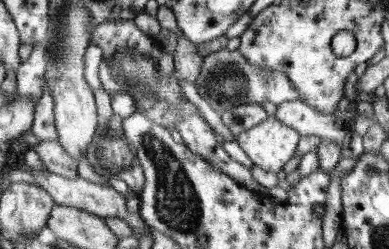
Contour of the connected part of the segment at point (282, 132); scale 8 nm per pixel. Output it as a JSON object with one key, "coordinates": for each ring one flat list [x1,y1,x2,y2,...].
{"coordinates":[[271,117,243,132,236,140,255,166,277,173,293,158,299,144,299,134,283,121]]}

